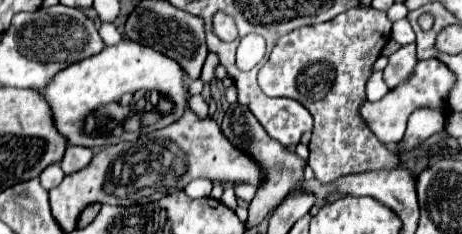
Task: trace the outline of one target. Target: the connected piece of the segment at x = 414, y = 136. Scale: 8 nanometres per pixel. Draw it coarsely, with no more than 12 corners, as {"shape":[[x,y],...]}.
{"shape":[[417,108],[409,116],[399,152],[443,132],[445,112]]}

